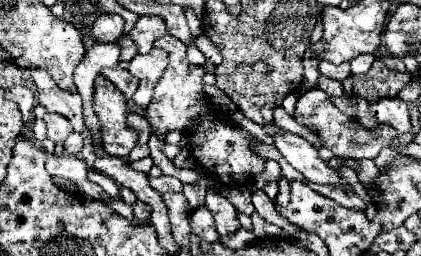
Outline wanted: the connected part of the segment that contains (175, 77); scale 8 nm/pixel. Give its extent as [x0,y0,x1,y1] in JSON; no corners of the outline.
[146,34,266,186]

